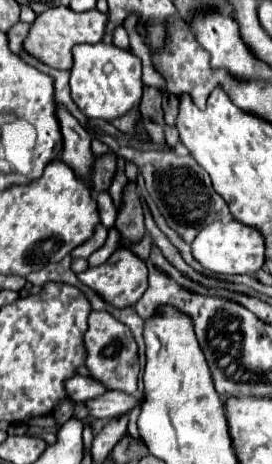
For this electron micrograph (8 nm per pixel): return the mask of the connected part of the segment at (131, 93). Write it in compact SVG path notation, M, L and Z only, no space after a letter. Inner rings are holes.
M103 41L97 45L75 45L69 89L71 99L85 117L113 121L137 107L141 101L141 61L133 53Z

